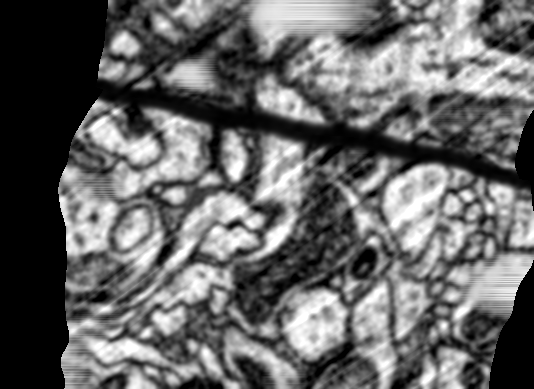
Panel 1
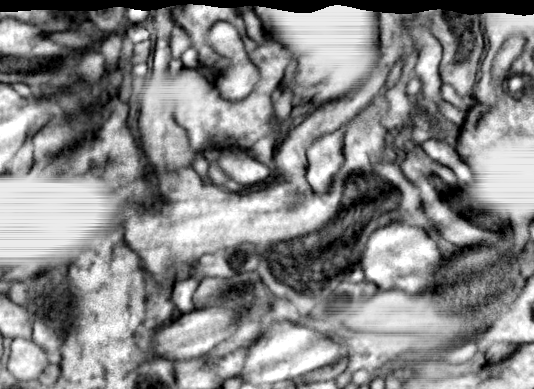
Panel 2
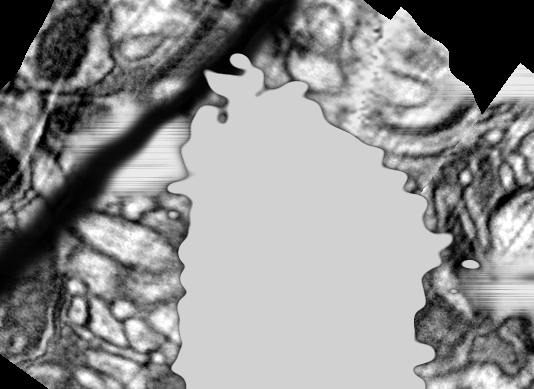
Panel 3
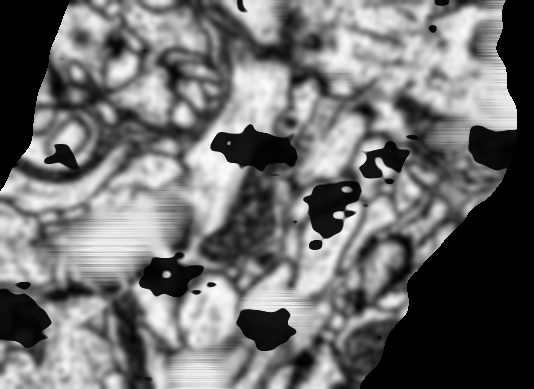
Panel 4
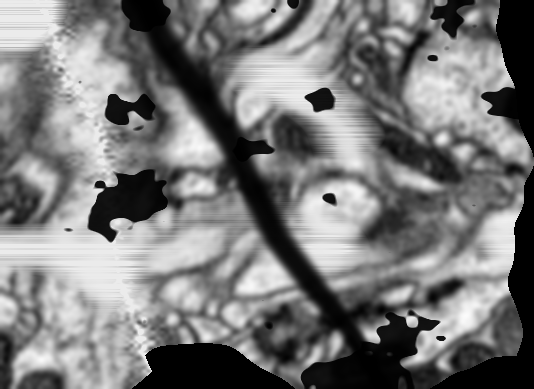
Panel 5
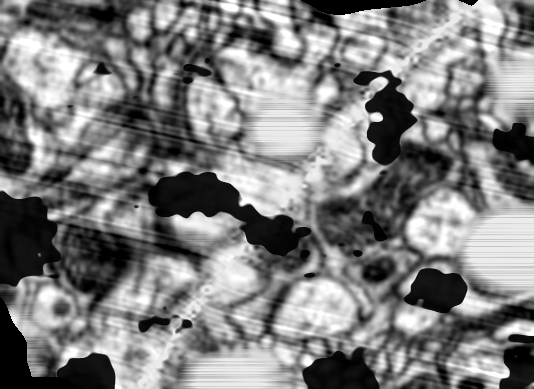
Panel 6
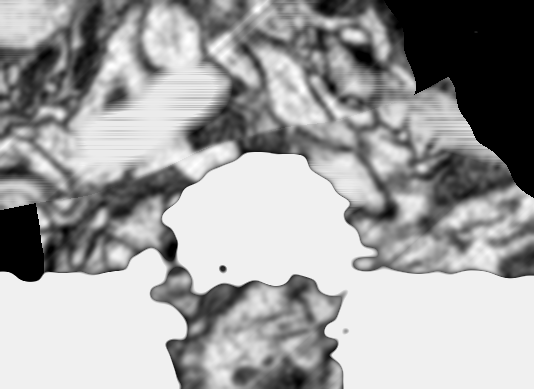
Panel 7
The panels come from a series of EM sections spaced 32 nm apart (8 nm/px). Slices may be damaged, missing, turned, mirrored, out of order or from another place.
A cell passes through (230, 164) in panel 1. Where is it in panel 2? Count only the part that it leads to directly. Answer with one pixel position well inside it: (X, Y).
(237, 164)

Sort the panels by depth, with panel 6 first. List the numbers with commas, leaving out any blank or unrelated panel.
6, 1, 2, 3, 5, 4, 7

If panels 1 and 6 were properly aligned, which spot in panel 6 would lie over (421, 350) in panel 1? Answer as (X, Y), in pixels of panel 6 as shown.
(453, 335)

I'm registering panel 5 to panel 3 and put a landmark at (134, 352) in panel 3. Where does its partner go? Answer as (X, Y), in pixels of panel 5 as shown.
(239, 332)

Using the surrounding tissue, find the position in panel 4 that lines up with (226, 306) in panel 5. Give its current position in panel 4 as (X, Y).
(378, 198)

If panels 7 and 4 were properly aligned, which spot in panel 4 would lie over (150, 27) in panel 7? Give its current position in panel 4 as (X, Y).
(189, 331)

